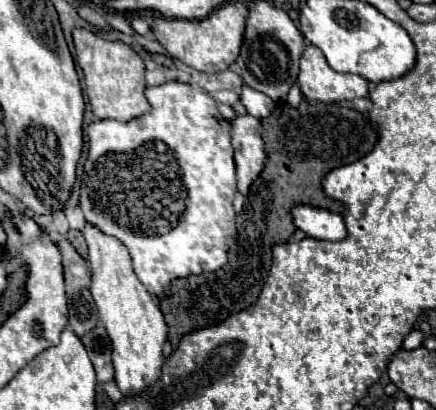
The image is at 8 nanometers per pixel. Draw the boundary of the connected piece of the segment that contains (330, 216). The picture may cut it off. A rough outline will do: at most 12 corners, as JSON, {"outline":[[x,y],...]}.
{"outline":[[296,206],[296,228],[312,238],[338,242],[348,236],[336,212]]}

